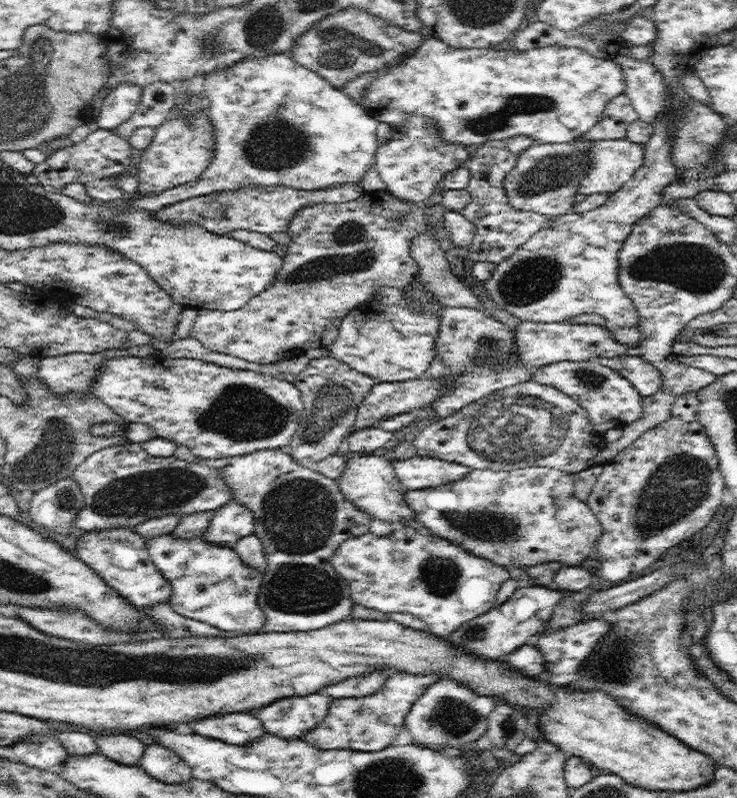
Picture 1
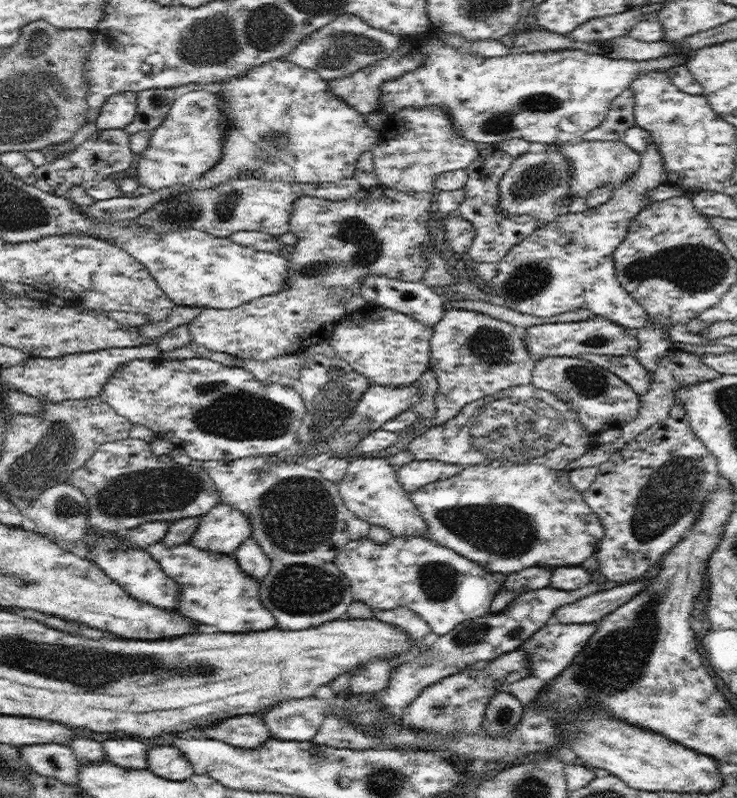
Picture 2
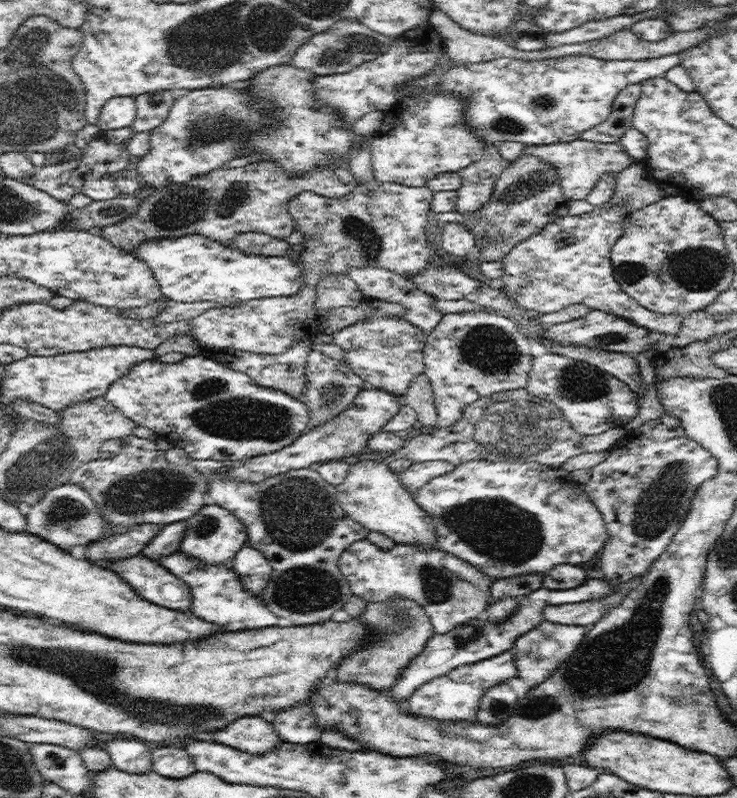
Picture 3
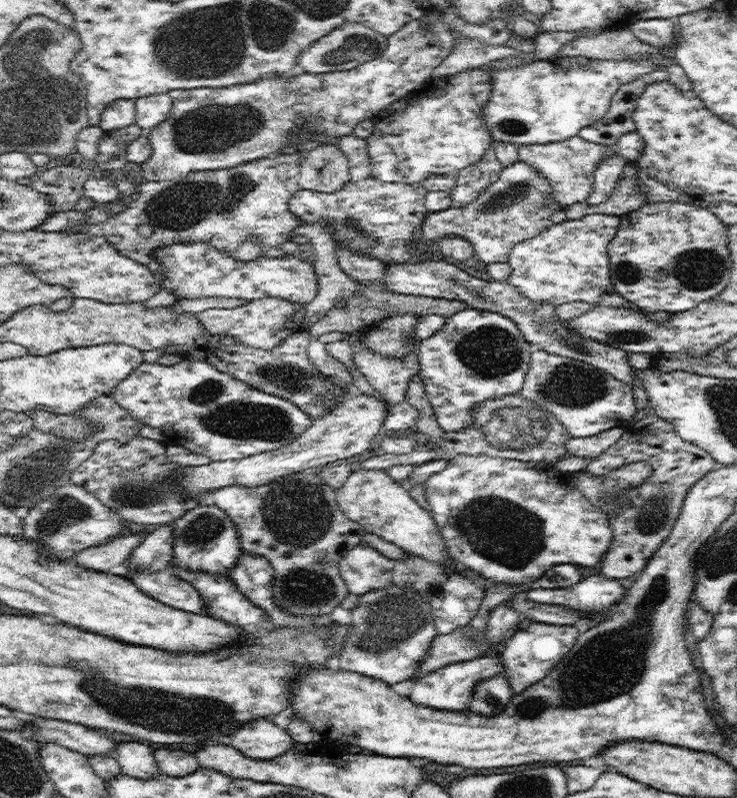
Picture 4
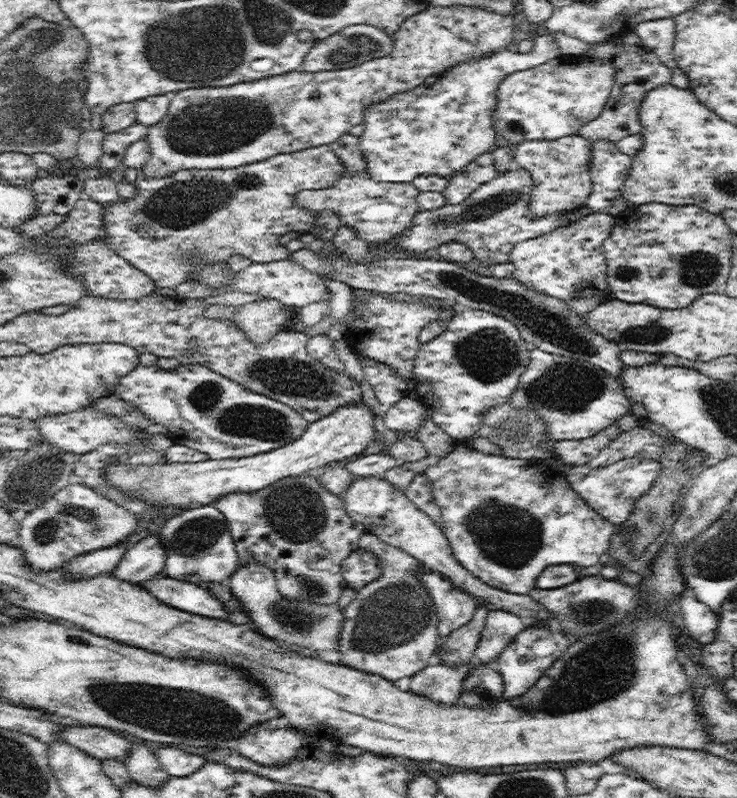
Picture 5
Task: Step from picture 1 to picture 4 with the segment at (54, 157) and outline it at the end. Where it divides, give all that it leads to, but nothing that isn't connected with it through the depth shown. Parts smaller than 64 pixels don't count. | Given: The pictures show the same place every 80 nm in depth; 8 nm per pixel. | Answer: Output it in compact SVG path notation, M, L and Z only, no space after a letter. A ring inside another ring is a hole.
M136 122L124 129L106 131L98 144L98 154L93 158L94 162L103 170L124 167L127 162L128 146L141 134L142 129ZM62 165L39 171L31 185L51 198L53 212L62 212L74 208L77 200L85 195L84 183L93 178L93 169Z

